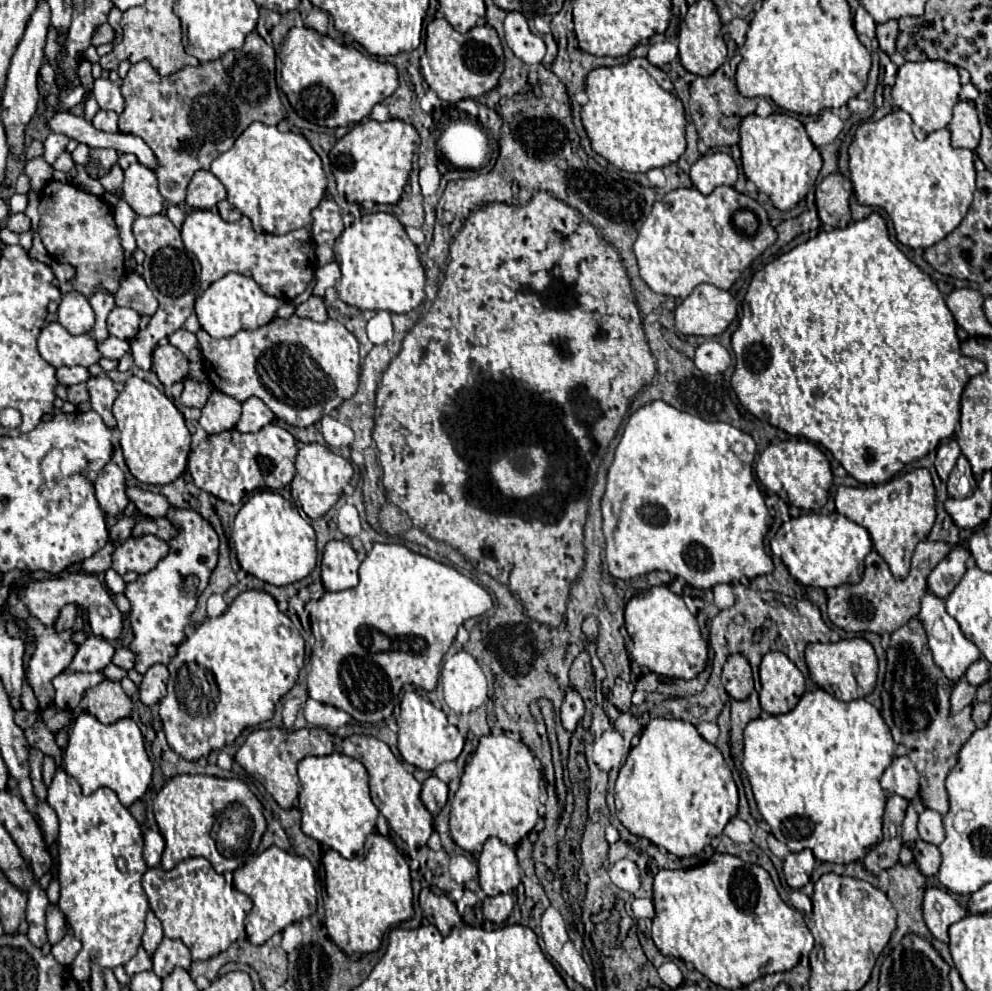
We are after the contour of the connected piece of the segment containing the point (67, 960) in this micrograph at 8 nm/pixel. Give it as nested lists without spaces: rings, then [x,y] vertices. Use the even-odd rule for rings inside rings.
[[[65,934],[63,940],[51,948],[51,954],[59,964],[69,966],[75,960],[75,956],[79,954],[79,950],[81,950],[81,942],[75,936]]]

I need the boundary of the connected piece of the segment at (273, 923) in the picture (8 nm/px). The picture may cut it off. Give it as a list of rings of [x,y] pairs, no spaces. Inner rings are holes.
[[[277,846],[267,848],[255,860],[233,872],[222,874],[225,882],[232,884],[253,902],[249,916],[245,918],[245,931],[251,944],[265,944],[273,934],[283,932],[285,926],[309,918],[317,910],[317,890],[315,890],[315,870],[311,862],[303,856],[289,854]]]

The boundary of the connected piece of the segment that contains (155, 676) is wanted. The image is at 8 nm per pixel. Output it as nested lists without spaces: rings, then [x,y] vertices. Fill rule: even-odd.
[[[155,664],[153,668],[149,668],[147,674],[143,676],[141,686],[139,686],[141,702],[151,706],[151,704],[157,704],[159,700],[163,700],[167,694],[167,678],[169,678],[167,666]]]

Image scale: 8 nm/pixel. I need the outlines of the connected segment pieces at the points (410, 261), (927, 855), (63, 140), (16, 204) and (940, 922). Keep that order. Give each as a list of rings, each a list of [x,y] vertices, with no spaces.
[[[365,214],[347,226],[335,242],[335,262],[343,274],[335,288],[339,298],[349,306],[407,314],[425,298],[425,268],[419,262],[417,246],[391,214]]]
[[[919,840],[917,842],[917,848],[915,848],[915,860],[917,860],[917,868],[925,876],[935,876],[937,870],[939,870],[939,864],[941,864],[939,848],[935,844],[929,844],[929,842]]]
[[[51,132],[51,134],[47,136],[47,140],[43,142],[43,144],[45,144],[43,160],[45,160],[47,164],[53,164],[53,162],[57,160],[57,156],[59,156],[59,154],[65,150],[67,142],[69,142],[69,138],[67,138],[67,136],[61,136],[61,134]]]
[[[13,194],[11,200],[9,200],[9,208],[11,208],[11,212],[25,212],[27,204],[29,204],[27,194]]]
[[[929,888],[925,892],[925,904],[923,904],[923,914],[925,914],[925,924],[933,938],[941,942],[949,942],[947,930],[951,924],[959,922],[961,918],[967,916],[967,910],[959,906],[949,892],[939,890],[939,888]]]

